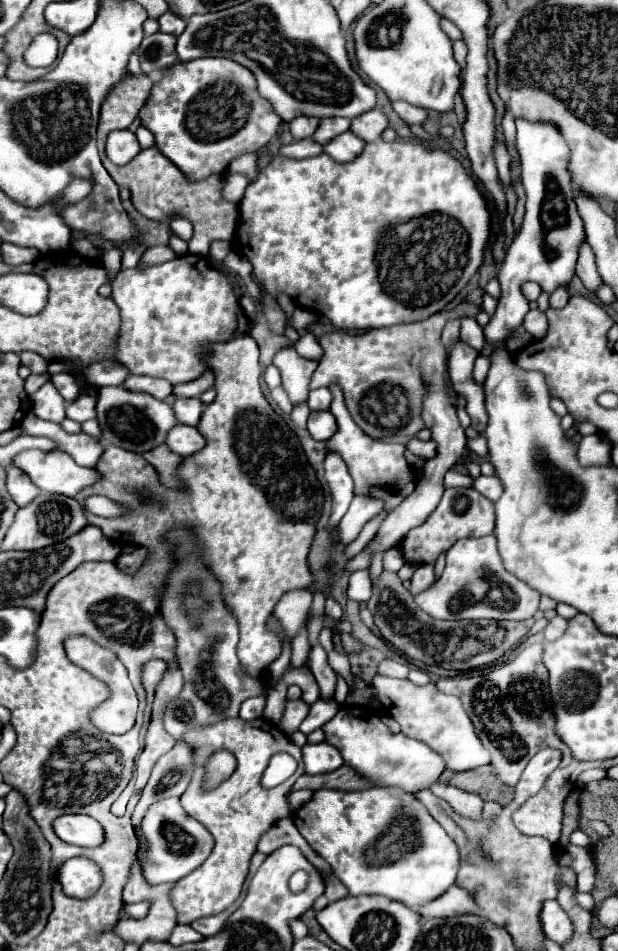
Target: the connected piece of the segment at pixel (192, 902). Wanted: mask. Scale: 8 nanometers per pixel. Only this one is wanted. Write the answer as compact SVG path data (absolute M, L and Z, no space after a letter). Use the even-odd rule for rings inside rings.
M229 718L225 722L195 730L195 734L187 740L195 748L195 774L189 788L181 796L181 805L187 814L199 820L215 838L215 848L209 858L187 878L177 882L171 894L173 906L177 908L178 924L189 925L197 918L223 912L240 896L259 838L269 830L271 824L279 822L285 816L291 816L289 794L295 780L305 774L305 766L301 760L301 748L297 748L277 726L265 719L262 725L260 719L245 722L241 718ZM217 750L231 752L237 760L237 768L235 774L223 780L217 788L205 790L205 764ZM277 752L291 754L297 760L297 772L287 782L275 788L263 788L259 780L271 756Z

